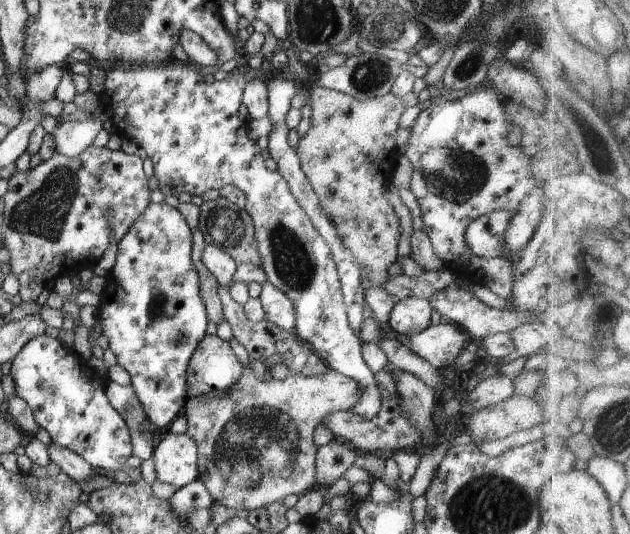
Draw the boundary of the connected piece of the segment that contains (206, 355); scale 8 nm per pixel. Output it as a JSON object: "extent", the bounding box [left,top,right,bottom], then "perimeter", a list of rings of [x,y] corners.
{"extent":[187,335,243,397],"perimeter":[[[204,335],[190,357],[187,397],[200,397],[214,389],[226,391],[242,377],[243,367],[232,347],[217,335]]]}

